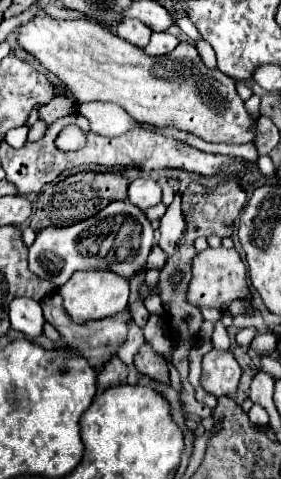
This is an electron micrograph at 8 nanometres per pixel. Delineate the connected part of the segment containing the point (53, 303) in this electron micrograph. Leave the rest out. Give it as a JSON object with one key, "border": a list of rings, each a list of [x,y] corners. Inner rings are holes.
{"border":[[[51,294],[47,298],[41,300],[41,308],[43,308],[43,314],[45,314],[45,320],[55,326],[61,334],[61,338],[65,340],[65,350],[77,350],[77,354],[85,356],[89,360],[89,366],[93,366],[95,370],[103,368],[115,354],[117,350],[121,348],[121,344],[125,342],[127,338],[127,322],[131,318],[131,312],[125,310],[125,312],[119,312],[117,316],[111,316],[111,318],[103,318],[103,320],[95,320],[95,322],[89,322],[85,326],[79,326],[75,324],[67,312],[63,310],[63,300],[59,294]]]}

